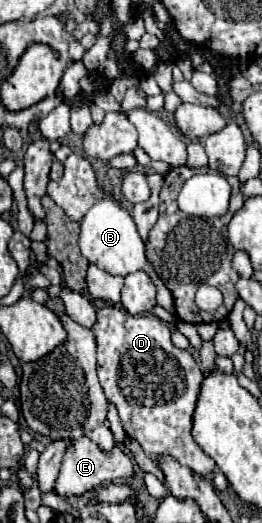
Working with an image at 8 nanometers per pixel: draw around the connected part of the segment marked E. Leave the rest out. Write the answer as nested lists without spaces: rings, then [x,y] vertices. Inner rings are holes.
[[[82,437],[66,449],[66,457],[62,457],[60,473],[56,479],[56,493],[62,497],[80,497],[84,493],[90,493],[92,489],[100,487],[104,481],[116,481],[116,479],[128,479],[132,475],[132,461],[126,453],[122,453],[120,447],[114,447],[110,455],[102,453],[88,437]]]

